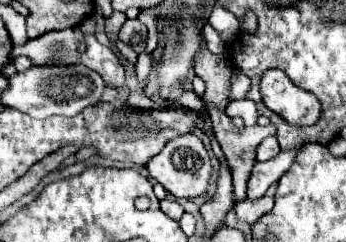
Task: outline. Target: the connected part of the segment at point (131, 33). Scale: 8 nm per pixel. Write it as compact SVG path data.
M127 19L119 31L119 39L127 43L135 53L143 53L145 41L147 41L147 27L139 19L133 19L133 21Z

